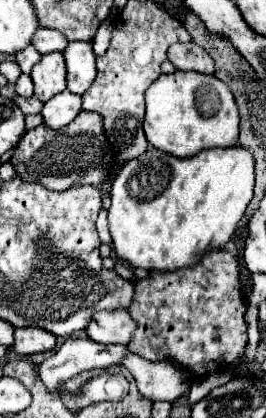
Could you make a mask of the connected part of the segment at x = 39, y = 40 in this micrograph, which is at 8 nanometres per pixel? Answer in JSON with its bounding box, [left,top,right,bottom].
[30,28,68,54]

